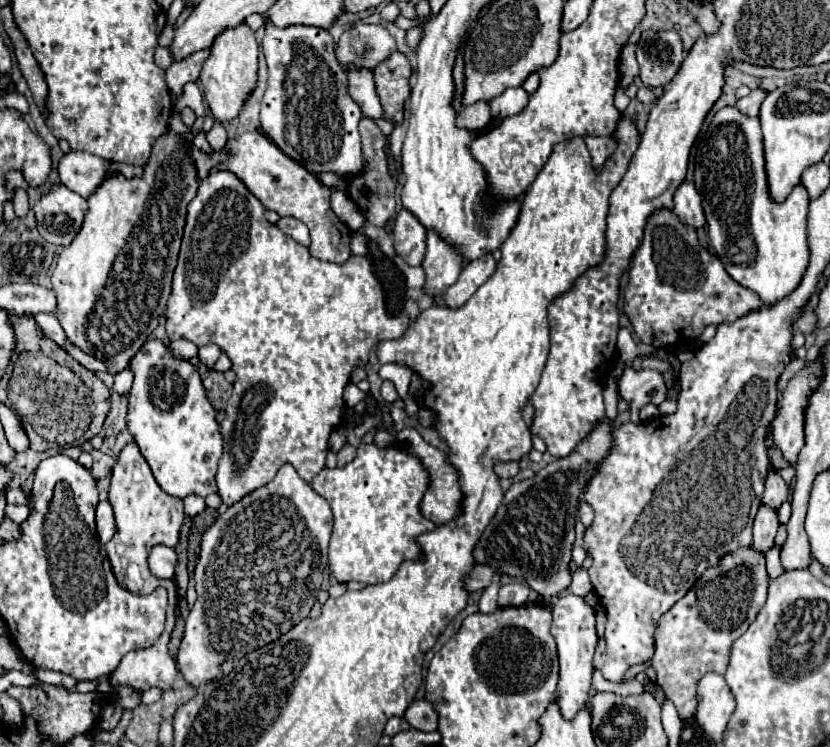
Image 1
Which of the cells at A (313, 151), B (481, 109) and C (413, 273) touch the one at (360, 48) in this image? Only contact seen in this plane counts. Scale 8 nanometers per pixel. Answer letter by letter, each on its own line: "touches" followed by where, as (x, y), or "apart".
A: touches (336, 57)
B: apart
C: apart

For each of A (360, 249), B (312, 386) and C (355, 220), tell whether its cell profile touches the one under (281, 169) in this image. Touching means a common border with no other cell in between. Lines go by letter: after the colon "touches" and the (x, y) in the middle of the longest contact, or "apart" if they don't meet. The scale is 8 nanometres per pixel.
A: touches (350, 243)
B: touches (243, 185)
C: touches (337, 215)

